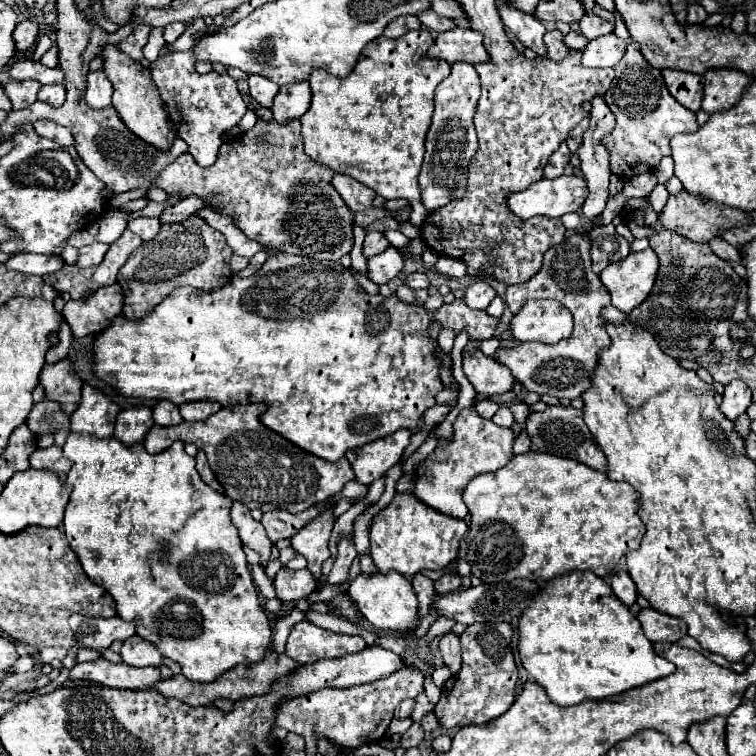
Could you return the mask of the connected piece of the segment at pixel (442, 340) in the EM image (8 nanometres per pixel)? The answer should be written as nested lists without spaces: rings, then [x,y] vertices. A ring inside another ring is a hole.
[[[442,329],[440,331],[440,334],[437,340],[439,342],[439,347],[446,354],[451,355],[455,337],[456,337],[456,332],[454,330]]]

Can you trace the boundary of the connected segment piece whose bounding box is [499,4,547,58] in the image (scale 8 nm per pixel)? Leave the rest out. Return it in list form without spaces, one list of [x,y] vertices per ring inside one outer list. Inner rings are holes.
[[[503,4],[499,8],[499,14],[501,14],[501,20],[507,26],[507,30],[525,48],[531,48],[533,52],[537,52],[537,56],[547,58],[547,48],[545,48],[545,42],[543,42],[545,26],[533,14],[525,14],[525,12],[513,8],[511,4]]]

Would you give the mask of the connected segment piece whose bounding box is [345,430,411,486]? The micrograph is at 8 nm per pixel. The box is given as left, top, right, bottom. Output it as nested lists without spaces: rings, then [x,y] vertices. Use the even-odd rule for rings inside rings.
[[[395,432],[393,436],[375,440],[373,444],[365,444],[361,448],[353,448],[345,454],[345,458],[349,460],[353,472],[355,472],[355,480],[359,484],[369,486],[373,480],[385,476],[385,472],[389,468],[393,468],[403,450],[409,444],[409,436],[411,432]]]

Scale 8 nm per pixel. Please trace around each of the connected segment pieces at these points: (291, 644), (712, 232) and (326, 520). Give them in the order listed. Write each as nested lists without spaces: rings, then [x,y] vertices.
[[[303,620],[293,626],[285,646],[285,654],[299,664],[311,664],[321,658],[339,658],[351,652],[359,652],[365,646],[367,644],[361,636],[335,634],[311,624],[309,620]]]
[[[681,190],[677,196],[669,196],[659,220],[663,228],[671,232],[677,232],[697,244],[709,244],[711,238],[719,238],[719,230],[735,226],[735,210],[703,202],[699,196],[691,196]]]
[[[335,498],[327,500],[327,506],[319,516],[315,516],[309,524],[305,524],[293,538],[293,548],[307,558],[307,568],[313,572],[315,578],[321,576],[321,564],[331,556],[329,554],[329,538],[333,532],[333,510]]]

